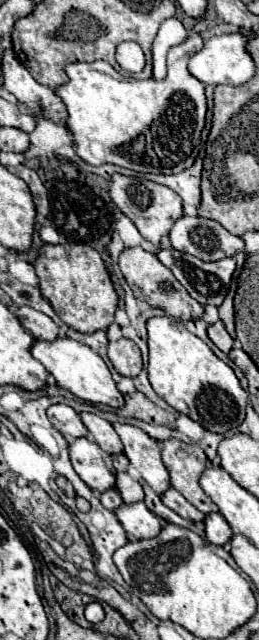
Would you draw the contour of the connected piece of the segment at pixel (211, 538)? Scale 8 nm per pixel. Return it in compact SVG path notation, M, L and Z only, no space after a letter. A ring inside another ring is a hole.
M219 512L205 516L205 538L207 538L207 542L223 546L225 542L231 540L231 536L233 536L233 532L231 532L227 520Z

